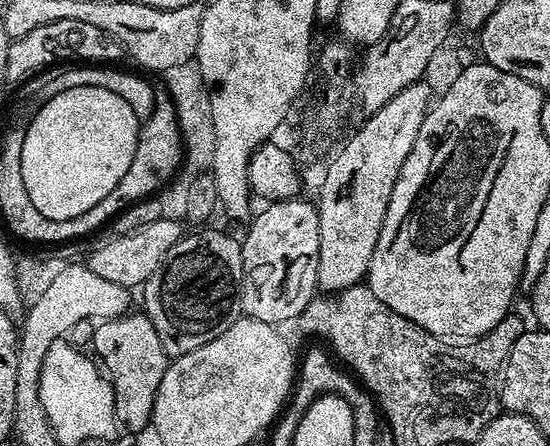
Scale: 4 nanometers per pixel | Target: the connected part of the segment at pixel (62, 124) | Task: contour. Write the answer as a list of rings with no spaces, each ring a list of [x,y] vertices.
[[[85,85],[67,89],[37,108],[31,125],[23,133],[23,149],[19,155],[21,178],[29,199],[45,218],[50,220],[72,220],[85,210],[93,210],[101,198],[105,198],[121,182],[133,162],[138,144],[141,120],[133,107],[123,97],[97,85]]]

